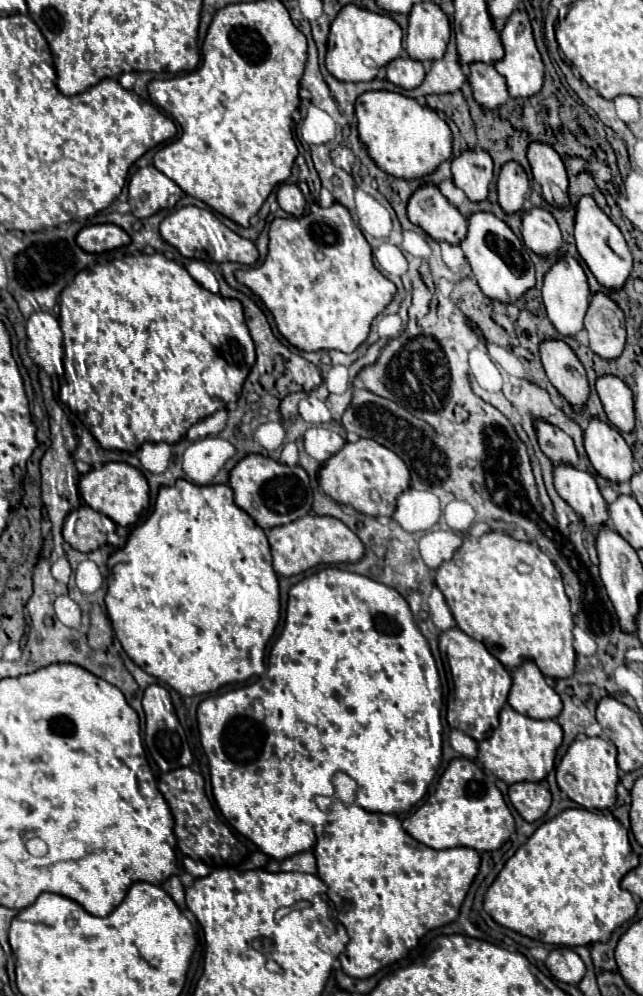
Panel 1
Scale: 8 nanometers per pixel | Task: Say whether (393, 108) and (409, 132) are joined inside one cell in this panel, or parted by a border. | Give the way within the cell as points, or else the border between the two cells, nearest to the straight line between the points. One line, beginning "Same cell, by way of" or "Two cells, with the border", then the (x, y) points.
Same cell, by way of (395, 123)

